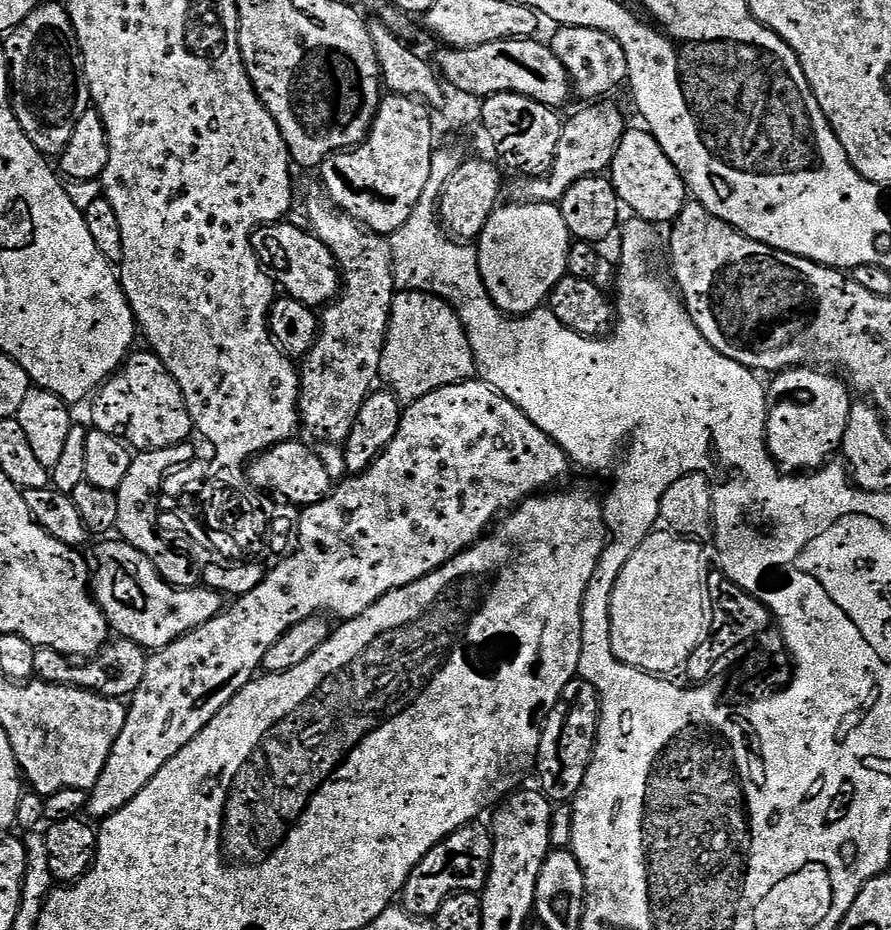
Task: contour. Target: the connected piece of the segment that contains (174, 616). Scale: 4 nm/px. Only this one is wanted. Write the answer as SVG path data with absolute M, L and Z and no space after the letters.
M119 538L105 539L96 548L94 595L108 618L111 631L117 637L133 640L145 650L165 648L179 636L210 622L226 604L225 597L212 588L175 588L163 580L146 554Z

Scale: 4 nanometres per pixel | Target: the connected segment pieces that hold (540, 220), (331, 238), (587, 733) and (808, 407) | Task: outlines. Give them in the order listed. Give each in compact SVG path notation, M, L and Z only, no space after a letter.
M505 203L497 207L494 215L486 222L478 241L482 282L492 301L511 317L526 316L530 312L535 312L547 301L554 286L558 286L560 279L568 275L568 255L574 243L572 235L568 233L566 218L562 218L560 213L559 203L523 203Z
M327 198L309 202L308 224L312 235L319 238L334 254L336 263L340 266L342 287L340 295L323 309L320 316L320 333L299 369L300 417L303 427L308 427L317 436L317 441L339 445L347 440L358 418L358 410L362 410L362 402L366 402L368 393L373 391L375 385L372 383L380 376L382 350L388 333L392 300L398 291L392 269L392 246L387 235L358 223L353 216L346 215Z
M574 679L566 686L554 710L548 715L540 734L540 745L536 755L535 775L540 775L539 791L543 792L549 800L571 802L576 799L578 790L586 778L586 770L592 761L596 749L596 735L600 729L600 692L589 680Z
M816 366L786 368L775 373L771 380L767 385L766 436L772 459L789 474L803 474L824 467L844 442L846 422L850 422L854 403L849 385L839 375Z

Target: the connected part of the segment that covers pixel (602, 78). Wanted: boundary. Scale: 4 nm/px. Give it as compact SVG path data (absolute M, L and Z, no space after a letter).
M563 26L555 29L556 37L550 40L552 53L562 62L562 66L568 71L568 77L574 85L574 92L585 96L585 101L592 102L597 98L604 98L607 92L615 90L619 84L623 85L628 79L628 67L626 66L626 54L622 46L610 34L593 28Z

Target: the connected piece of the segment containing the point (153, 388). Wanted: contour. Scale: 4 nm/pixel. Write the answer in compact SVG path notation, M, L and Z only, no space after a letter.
M133 351L124 365L100 385L91 401L91 427L95 431L117 436L136 452L162 450L191 441L194 425L186 398L178 382L174 382L174 374L166 370L162 358L158 358L155 352L143 351Z

